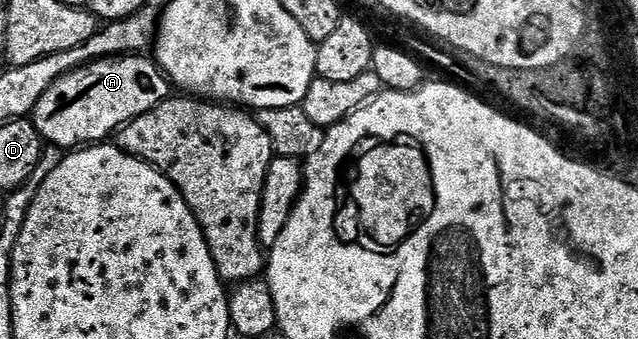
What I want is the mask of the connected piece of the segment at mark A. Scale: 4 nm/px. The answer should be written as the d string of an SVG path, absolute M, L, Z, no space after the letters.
M124 54L121 58L101 58L84 64L50 85L40 96L32 120L43 143L70 152L91 144L102 144L117 135L136 116L152 112L163 100L171 97L172 83L150 56Z

